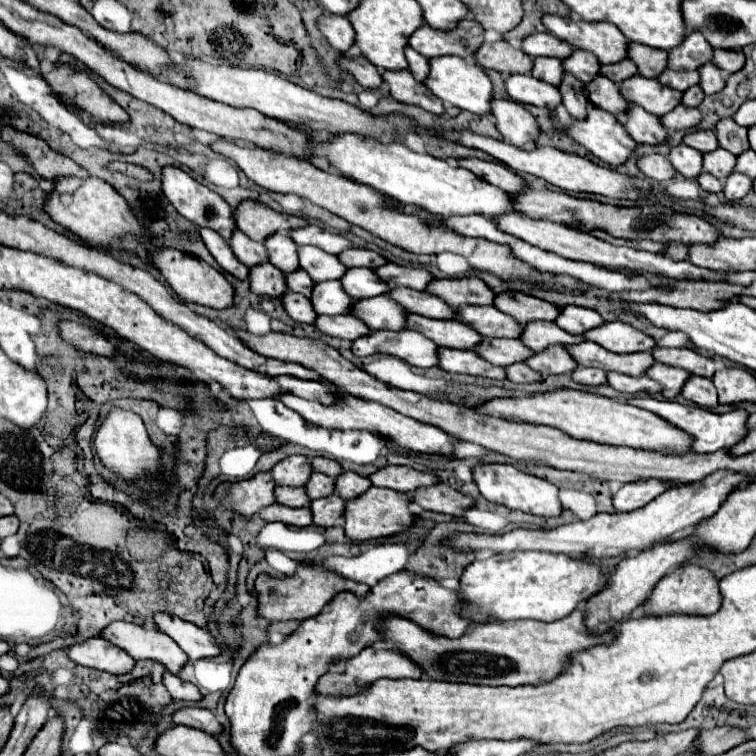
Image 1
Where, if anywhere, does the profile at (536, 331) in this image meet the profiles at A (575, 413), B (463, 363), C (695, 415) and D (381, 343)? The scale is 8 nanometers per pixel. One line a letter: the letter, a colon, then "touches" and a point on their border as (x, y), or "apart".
A: apart
B: apart
C: apart
D: apart

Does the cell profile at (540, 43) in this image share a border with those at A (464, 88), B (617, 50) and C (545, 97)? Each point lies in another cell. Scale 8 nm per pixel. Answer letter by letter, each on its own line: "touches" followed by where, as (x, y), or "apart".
A: apart
B: touches (561, 39)
C: apart

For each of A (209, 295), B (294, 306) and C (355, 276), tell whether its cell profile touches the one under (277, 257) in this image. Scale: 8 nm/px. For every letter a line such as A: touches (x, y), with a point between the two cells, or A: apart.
A: apart
B: apart
C: apart

